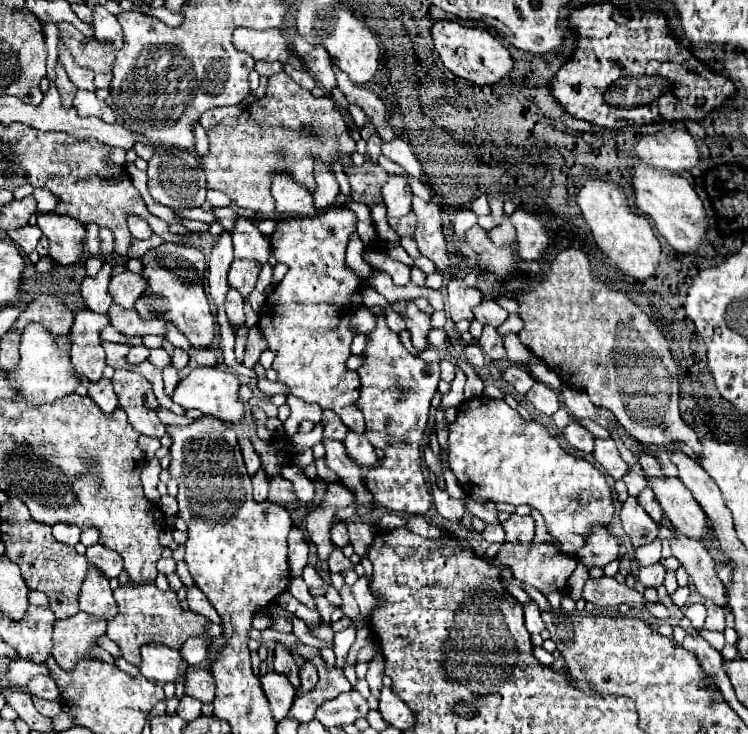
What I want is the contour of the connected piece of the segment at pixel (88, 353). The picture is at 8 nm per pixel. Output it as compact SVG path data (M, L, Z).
M86 308L78 310L72 326L72 364L78 374L86 376L90 382L100 380L106 366L104 348L100 340L100 330L108 326L110 320L104 314L90 312Z

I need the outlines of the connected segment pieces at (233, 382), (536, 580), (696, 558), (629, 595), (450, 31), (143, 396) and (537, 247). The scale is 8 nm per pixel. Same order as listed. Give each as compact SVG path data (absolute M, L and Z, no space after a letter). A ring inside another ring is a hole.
M196 368L178 382L178 386L172 394L172 400L184 408L196 408L222 422L236 424L244 418L244 412L246 412L246 406L238 400L238 388L240 388L240 382L238 382L236 374L232 374L232 372L224 372L218 368Z
M504 542L496 554L496 560L504 566L508 566L514 574L516 580L530 584L534 588L538 588L550 602L552 610L560 610L560 598L566 594L566 582L570 578L570 574L576 568L576 560L556 552L556 548L552 544L538 544L538 546L522 546L522 544L508 544Z
M676 532L676 538L670 542L670 546L672 546L672 556L680 560L680 564L692 578L696 590L704 598L710 598L714 604L726 606L726 590L724 590L724 584L720 582L720 578L716 576L714 558L706 550L706 546L698 540L686 538L680 532Z
M602 576L598 580L588 578L584 584L584 594L582 598L586 602L592 602L596 606L620 606L620 604L628 604L632 608L646 608L644 596L632 588L628 588L626 584L616 582L610 576Z
M440 20L430 28L430 36L434 40L434 48L442 64L458 78L464 78L480 86L490 86L500 82L504 74L512 70L512 58L508 50L492 34L488 34L488 30L466 28L466 26L460 26L458 22Z
M116 370L112 378L112 386L118 396L120 408L128 414L128 420L136 428L136 432L156 438L162 438L166 434L166 426L158 420L158 412L156 412L160 404L148 380L144 380L136 372Z
M516 210L510 216L512 226L516 228L516 252L522 260L538 260L548 246L548 234L538 216Z

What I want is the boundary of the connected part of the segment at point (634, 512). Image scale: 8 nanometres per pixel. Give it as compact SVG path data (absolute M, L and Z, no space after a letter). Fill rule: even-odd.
M632 496L622 504L620 520L634 548L650 544L652 540L658 538L658 524L646 512L642 512L642 506Z

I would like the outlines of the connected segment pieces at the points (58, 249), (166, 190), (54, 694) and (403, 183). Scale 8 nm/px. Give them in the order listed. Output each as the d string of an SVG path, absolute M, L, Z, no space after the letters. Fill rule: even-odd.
M40 214L38 216L38 228L48 238L48 256L62 266L74 264L80 260L80 256L86 252L84 236L86 228L70 218L70 216L58 216L58 214Z
M156 148L154 158L148 162L148 190L154 202L168 206L174 212L202 206L206 200L206 180L200 164L194 154L180 148Z
M34 676L26 684L26 690L28 688L30 688L30 694L34 694L38 698L46 698L46 700L58 700L60 698L58 686L54 684L54 680L50 676Z
M390 176L388 182L384 184L384 202L388 206L388 216L400 218L406 216L412 210L412 196L406 194L408 180L402 176Z

